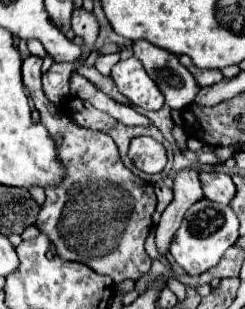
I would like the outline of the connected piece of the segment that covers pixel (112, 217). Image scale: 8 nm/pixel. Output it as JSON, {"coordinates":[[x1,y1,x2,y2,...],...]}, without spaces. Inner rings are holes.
{"coordinates":[[38,55,24,59,22,81,40,113,40,123,50,129,58,145,66,177,56,189,46,189,46,203,36,217,36,227,50,237,60,257,84,263,96,273,112,277,114,283,124,279,138,281,152,265,152,259,144,251,144,239,150,233,152,213,156,209,154,185,124,167,118,147,108,133,76,125,60,113,58,105,46,99,40,83,40,65,42,57]]}

